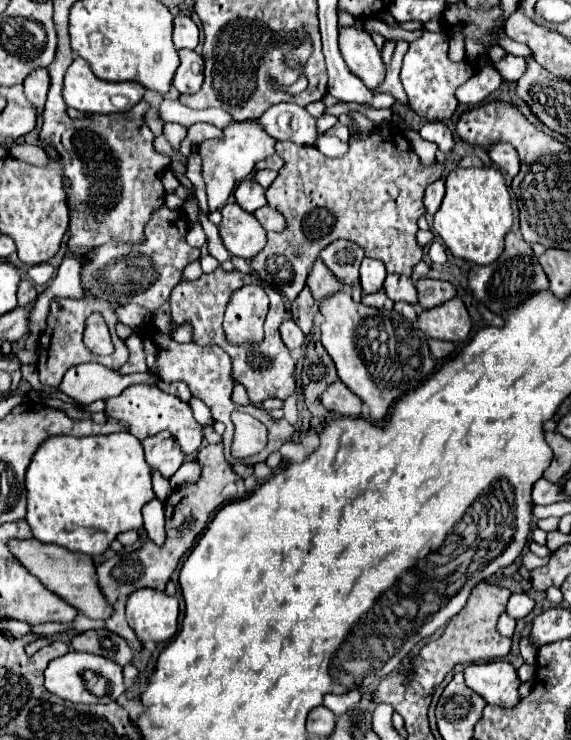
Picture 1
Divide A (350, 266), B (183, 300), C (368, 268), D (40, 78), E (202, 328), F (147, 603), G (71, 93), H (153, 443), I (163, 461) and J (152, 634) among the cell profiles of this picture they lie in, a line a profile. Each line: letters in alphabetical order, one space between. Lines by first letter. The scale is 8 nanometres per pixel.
A
B E
C
D
F J
G
H I

